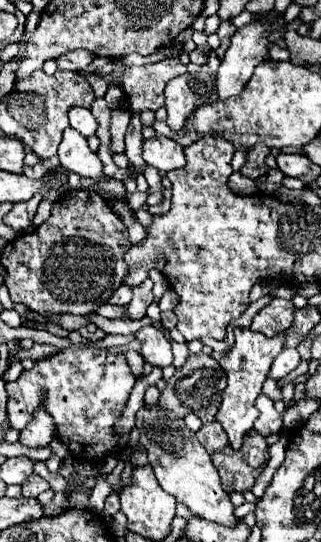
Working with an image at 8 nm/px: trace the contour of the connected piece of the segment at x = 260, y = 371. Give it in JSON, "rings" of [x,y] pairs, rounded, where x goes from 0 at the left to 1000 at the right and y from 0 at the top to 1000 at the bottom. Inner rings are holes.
{"rings":[[[738,603],[726,644],[701,655],[670,651],[670,662],[688,670],[688,677],[707,688],[707,714],[688,729],[695,736],[688,736],[688,747],[682,747],[682,758],[676,758],[676,777],[695,784],[726,828],[745,828],[757,821],[769,795],[788,792],[788,777],[807,766],[807,758],[794,755],[794,736],[813,725],[813,710],[838,692],[838,677],[844,677],[850,662],[882,648],[882,637],[888,637],[882,618],[838,625],[819,614],[794,614],[782,607]]]}

